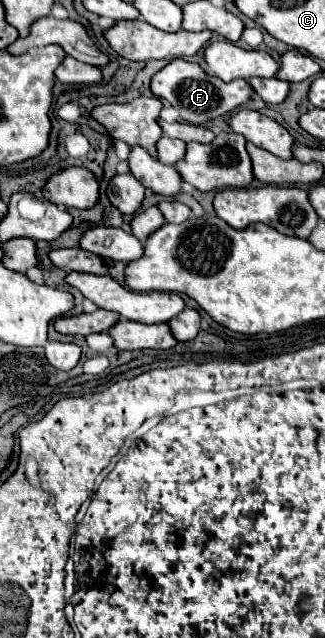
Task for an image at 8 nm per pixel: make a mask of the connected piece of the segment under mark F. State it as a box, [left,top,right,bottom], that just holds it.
[151,58,251,124]

